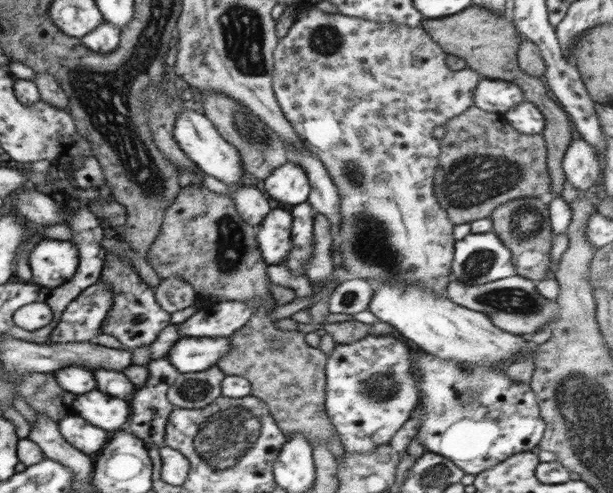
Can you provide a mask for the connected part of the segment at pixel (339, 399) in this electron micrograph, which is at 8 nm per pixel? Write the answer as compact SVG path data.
M367 335L351 344L336 344L327 358L324 408L346 452L367 454L388 444L413 416L420 402L417 384L411 378L412 351L398 335Z

